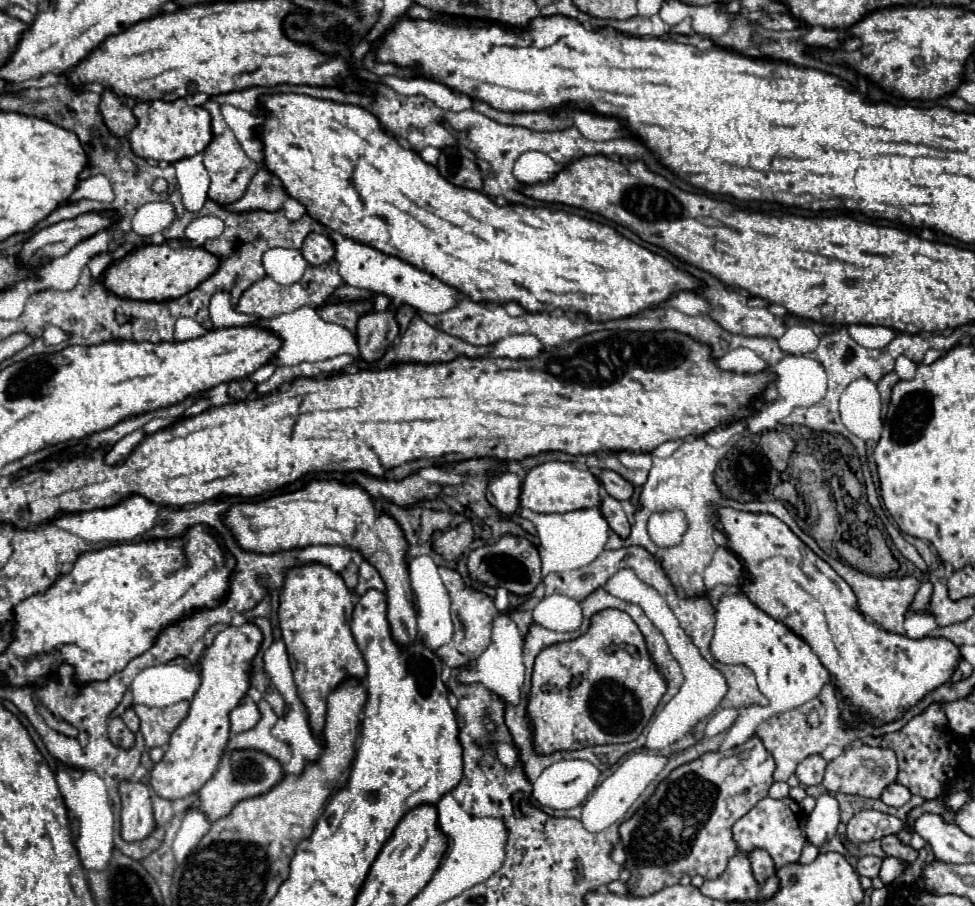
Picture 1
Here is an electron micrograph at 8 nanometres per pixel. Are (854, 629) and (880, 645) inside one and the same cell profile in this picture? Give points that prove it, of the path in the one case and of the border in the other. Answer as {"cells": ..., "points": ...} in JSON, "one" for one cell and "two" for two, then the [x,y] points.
{"cells":"one","points":[[878,649]]}

